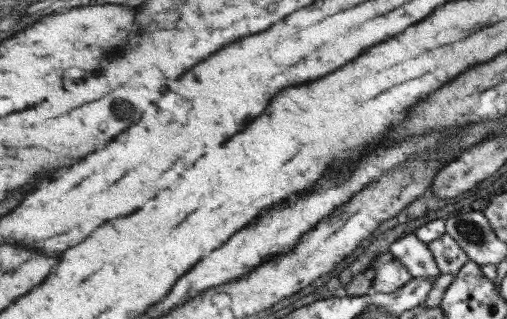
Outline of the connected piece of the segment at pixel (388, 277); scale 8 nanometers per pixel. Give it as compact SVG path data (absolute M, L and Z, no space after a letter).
M392 252L376 258L372 269L375 271L373 277L375 292L388 292L388 294L396 292L413 279L408 268Z

